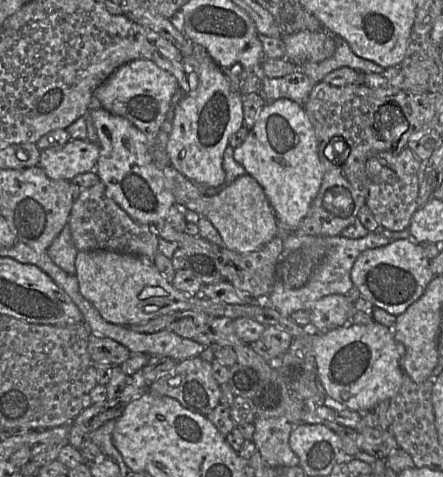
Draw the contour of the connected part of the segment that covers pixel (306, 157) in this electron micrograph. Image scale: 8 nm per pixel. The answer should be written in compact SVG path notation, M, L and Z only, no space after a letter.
M288 99L266 103L233 157L263 188L279 224L279 235L294 233L317 196L323 179L314 128L304 108Z

